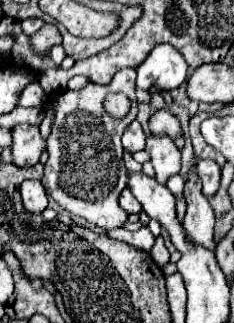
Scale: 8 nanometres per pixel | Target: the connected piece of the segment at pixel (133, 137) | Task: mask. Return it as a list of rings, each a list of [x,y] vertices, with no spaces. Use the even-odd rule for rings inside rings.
[[[134,120],[130,126],[128,126],[128,130],[124,132],[124,136],[122,136],[122,146],[124,146],[124,150],[126,152],[130,152],[130,154],[134,154],[137,151],[143,150],[146,144],[146,135],[142,129],[142,126]]]

